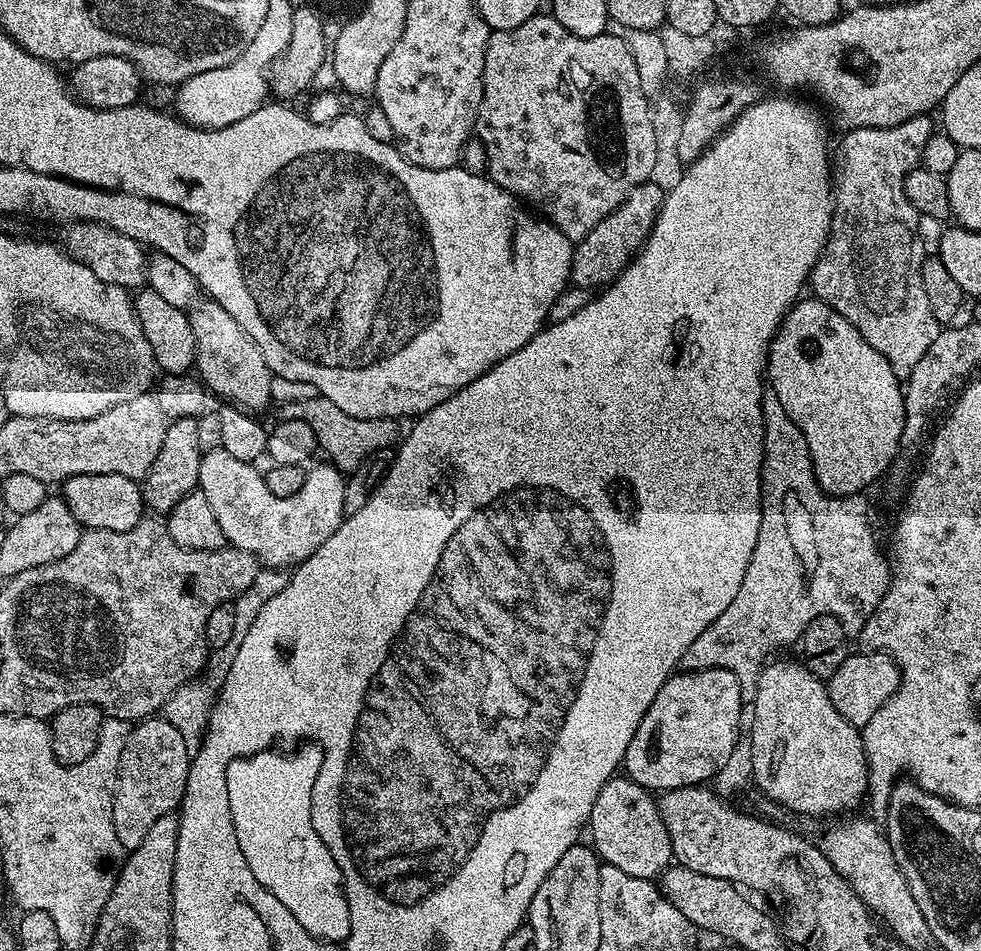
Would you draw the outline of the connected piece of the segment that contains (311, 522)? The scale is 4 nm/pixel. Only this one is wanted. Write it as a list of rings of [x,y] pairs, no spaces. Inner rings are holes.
[[[221,447],[213,452],[205,452],[200,457],[199,491],[206,494],[206,502],[210,502],[211,508],[214,509],[214,518],[218,518],[218,526],[222,526],[224,539],[231,547],[246,550],[246,554],[259,560],[268,570],[288,570],[299,566],[306,558],[313,556],[318,546],[322,546],[322,542],[326,542],[326,538],[330,538],[330,534],[334,534],[334,530],[338,530],[338,526],[346,519],[345,473],[331,462],[324,462],[317,468],[309,467],[302,482],[302,490],[298,490],[298,494],[290,498],[278,498],[278,494],[270,494],[261,469],[256,467],[255,463],[247,464],[234,458],[234,454]]]

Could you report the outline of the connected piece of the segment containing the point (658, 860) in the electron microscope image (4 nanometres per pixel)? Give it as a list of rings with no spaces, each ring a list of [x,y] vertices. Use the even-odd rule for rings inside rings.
[[[617,775],[602,786],[592,807],[590,832],[591,828],[591,843],[597,857],[634,878],[652,880],[673,863],[671,834],[660,816],[653,793],[629,780],[627,775]]]

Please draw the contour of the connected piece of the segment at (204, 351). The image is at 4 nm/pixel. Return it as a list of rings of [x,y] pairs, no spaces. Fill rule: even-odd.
[[[211,298],[205,301],[205,304],[197,303],[190,312],[196,339],[195,371],[200,371],[199,379],[209,393],[217,392],[222,399],[228,400],[224,402],[229,405],[252,414],[260,414],[272,400],[273,375],[268,369],[266,358],[250,338],[250,334],[246,334],[246,330],[242,330],[242,326],[238,326],[238,322],[230,318],[230,314],[226,314],[224,307]]]

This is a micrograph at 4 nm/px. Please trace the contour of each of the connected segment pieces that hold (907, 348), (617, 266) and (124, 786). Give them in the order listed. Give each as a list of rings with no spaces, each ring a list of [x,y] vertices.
[[[927,115],[915,116],[898,126],[890,126],[889,128],[854,128],[843,133],[844,137],[840,140],[840,168],[838,164],[838,175],[834,180],[832,232],[828,235],[824,253],[818,258],[810,277],[810,288],[816,291],[813,292],[815,299],[821,300],[823,304],[828,304],[834,310],[838,310],[838,314],[842,314],[842,318],[846,318],[846,322],[853,324],[858,330],[858,334],[862,334],[862,338],[866,338],[866,342],[870,342],[870,346],[874,346],[874,350],[878,350],[878,354],[882,354],[882,358],[886,358],[886,362],[890,362],[890,366],[899,376],[907,376],[914,370],[914,366],[921,361],[922,354],[929,349],[931,342],[939,336],[942,329],[941,321],[936,320],[930,310],[930,298],[926,298],[926,286],[922,286],[922,266],[926,259],[924,240],[920,237],[922,217],[910,202],[910,198],[906,198],[906,190],[904,189],[906,178],[920,164],[922,150],[929,138],[934,135],[934,128],[932,128],[932,124],[928,119]]]
[[[656,182],[634,186],[628,197],[611,214],[602,218],[602,222],[598,222],[598,226],[590,230],[586,239],[575,245],[571,274],[574,284],[580,288],[597,287],[596,289],[611,284],[632,257],[644,247],[650,230],[656,225],[665,195],[665,189],[660,189]]]
[[[141,720],[129,731],[116,779],[116,797],[112,803],[114,834],[118,834],[118,842],[124,849],[142,846],[142,838],[146,838],[150,826],[154,826],[158,818],[173,815],[179,809],[186,790],[189,763],[186,742],[182,742],[182,734],[174,730],[169,720]]]

